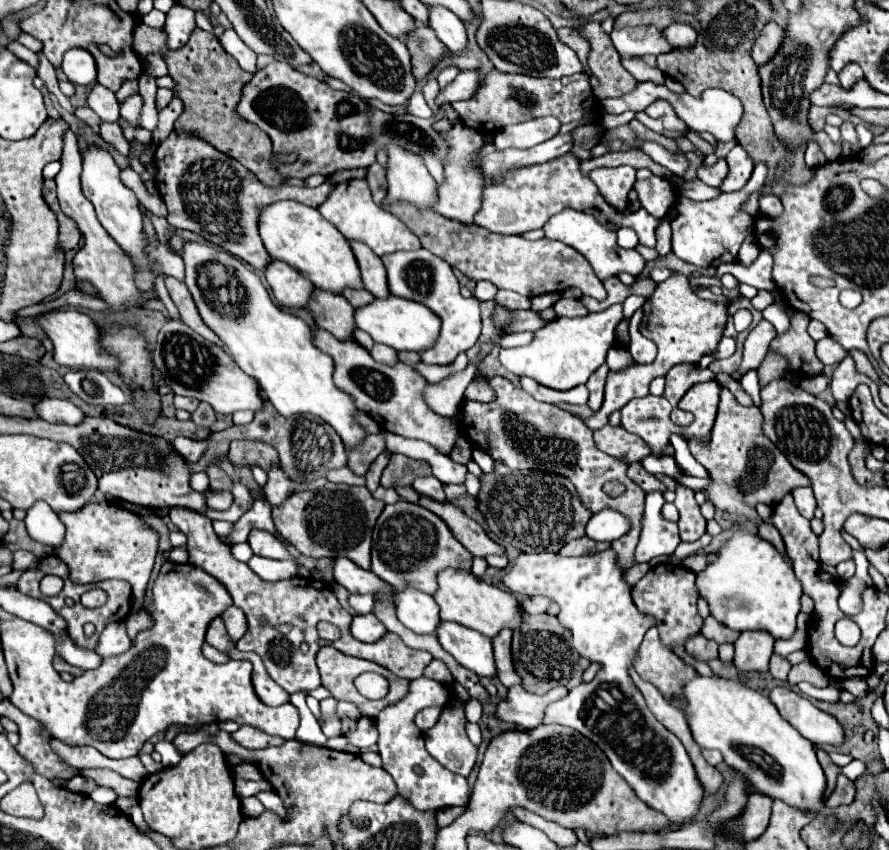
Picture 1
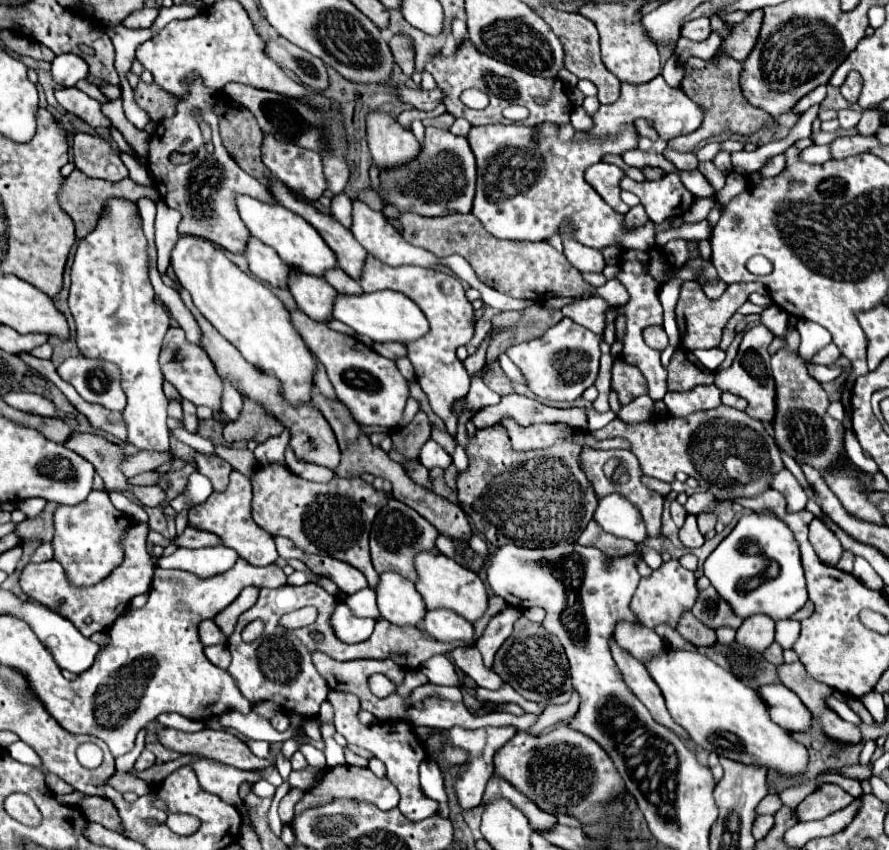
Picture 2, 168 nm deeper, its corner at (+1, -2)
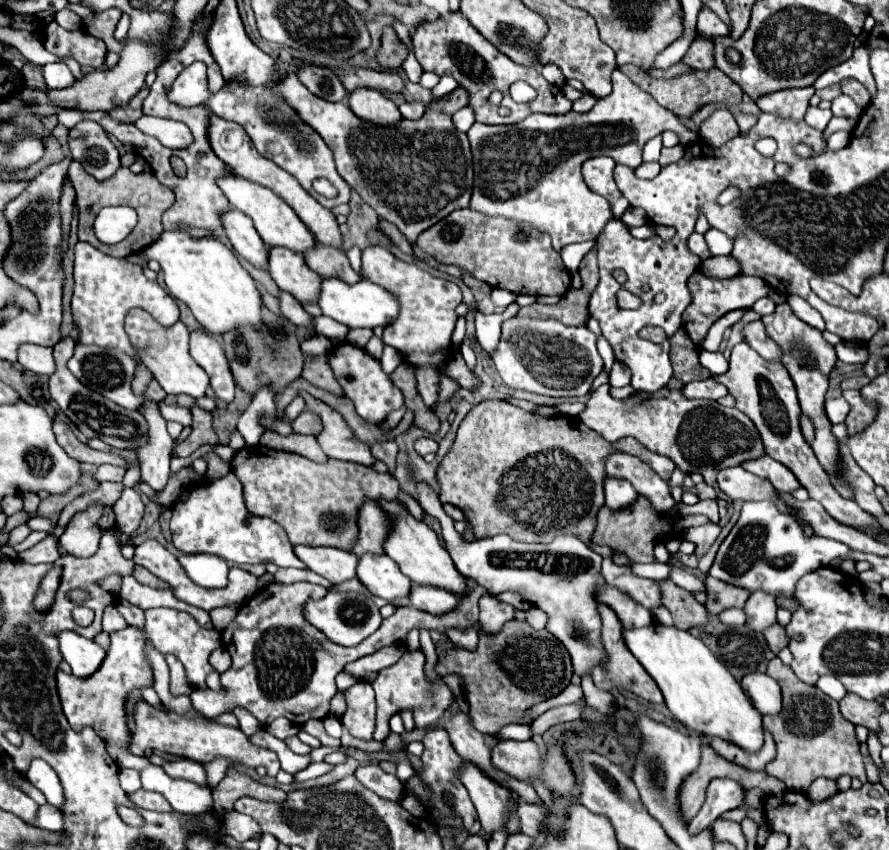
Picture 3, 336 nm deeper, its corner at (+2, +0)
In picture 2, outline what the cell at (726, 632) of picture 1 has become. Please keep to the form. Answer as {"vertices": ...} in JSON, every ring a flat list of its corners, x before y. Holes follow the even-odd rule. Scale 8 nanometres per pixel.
{"vertices":[[713,586,705,588,699,592,697,602,691,610,703,624,711,626,713,630,717,630,719,626,731,626,731,628,739,628,741,626,741,618,737,618,737,614,733,614,733,608,717,594,717,590]]}

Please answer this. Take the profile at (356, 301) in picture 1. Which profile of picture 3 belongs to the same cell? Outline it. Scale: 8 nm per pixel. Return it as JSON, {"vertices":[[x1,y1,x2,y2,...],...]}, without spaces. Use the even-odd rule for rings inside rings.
{"vertices":[[318,244,318,248,314,248,312,252,306,252,304,258,306,258,306,264,322,278,340,278,346,284,356,284,356,280,360,280,358,272,352,270,342,250,322,248,322,244]]}

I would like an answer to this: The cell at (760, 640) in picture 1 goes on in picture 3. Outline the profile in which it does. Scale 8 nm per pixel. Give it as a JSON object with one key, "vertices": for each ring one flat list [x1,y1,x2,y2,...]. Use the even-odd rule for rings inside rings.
{"vertices":[[752,592,748,604,744,606,746,612,746,626,752,632,764,632,772,624,776,624,776,602,772,596,764,596,764,592]]}

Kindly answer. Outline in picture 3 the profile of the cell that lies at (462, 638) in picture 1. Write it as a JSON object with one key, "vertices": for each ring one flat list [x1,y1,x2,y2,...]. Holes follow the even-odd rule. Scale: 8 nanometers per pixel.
{"vertices":[[414,584,410,592,410,604,422,612,442,616,452,612,460,604,460,600,440,588,420,588]]}

